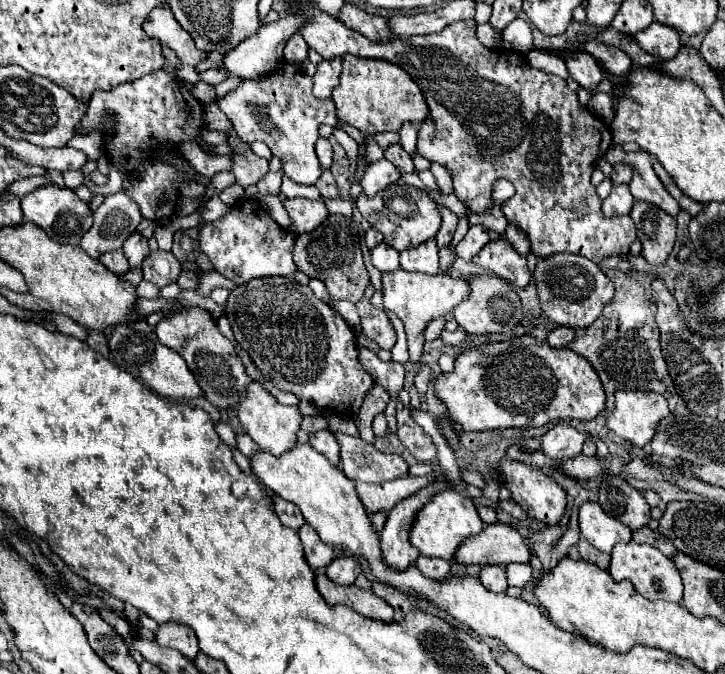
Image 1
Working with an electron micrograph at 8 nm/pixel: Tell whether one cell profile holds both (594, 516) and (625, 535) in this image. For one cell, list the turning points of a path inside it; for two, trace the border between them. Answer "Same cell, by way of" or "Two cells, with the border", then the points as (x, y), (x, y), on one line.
Same cell, by way of (623, 533)

